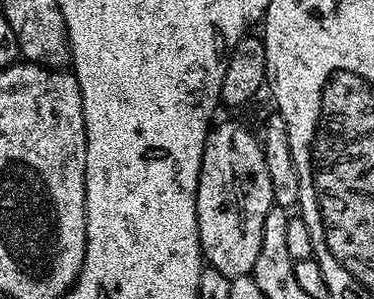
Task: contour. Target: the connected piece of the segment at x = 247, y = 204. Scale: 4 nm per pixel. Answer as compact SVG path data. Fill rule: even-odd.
M238 120L215 123L206 136L198 179L198 237L205 263L231 278L251 275L260 254L264 218L273 207L261 139Z

